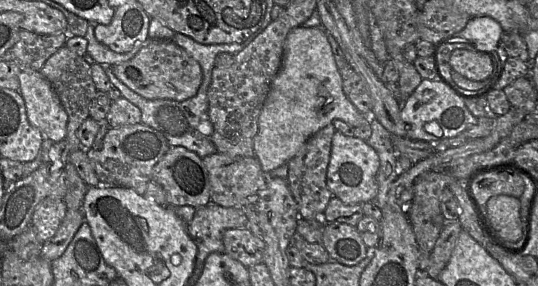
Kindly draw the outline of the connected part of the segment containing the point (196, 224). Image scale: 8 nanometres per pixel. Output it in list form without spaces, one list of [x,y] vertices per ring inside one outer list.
[[[212,202],[197,208],[187,224],[188,233],[198,249],[195,267],[204,263],[213,252],[224,253],[223,233],[237,228],[248,228],[243,208],[222,207]]]

